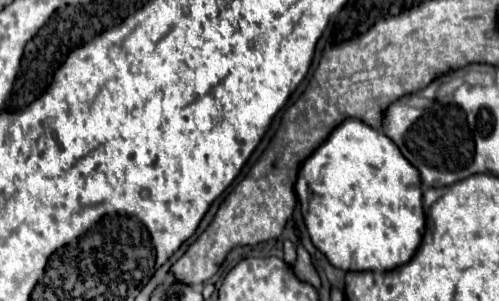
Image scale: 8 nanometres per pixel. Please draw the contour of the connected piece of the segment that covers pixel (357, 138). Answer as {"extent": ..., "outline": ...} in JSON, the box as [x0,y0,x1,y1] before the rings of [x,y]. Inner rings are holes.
{"extent":[296,120,426,272],"outline":[[[344,120],[340,124],[340,128],[336,128],[336,132],[332,132],[332,136],[328,136],[328,140],[324,140],[324,144],[320,148],[316,148],[316,152],[312,152],[312,156],[308,156],[308,160],[304,160],[304,164],[300,164],[300,176],[296,178],[296,198],[300,202],[300,210],[302,210],[308,234],[312,238],[312,244],[330,260],[332,266],[336,266],[340,270],[346,270],[346,272],[348,270],[386,272],[388,268],[402,266],[414,256],[414,252],[420,246],[422,236],[424,236],[426,218],[424,218],[424,208],[422,208],[422,190],[420,190],[420,174],[418,174],[418,170],[402,156],[398,146],[384,132],[370,128],[362,120]]]}

